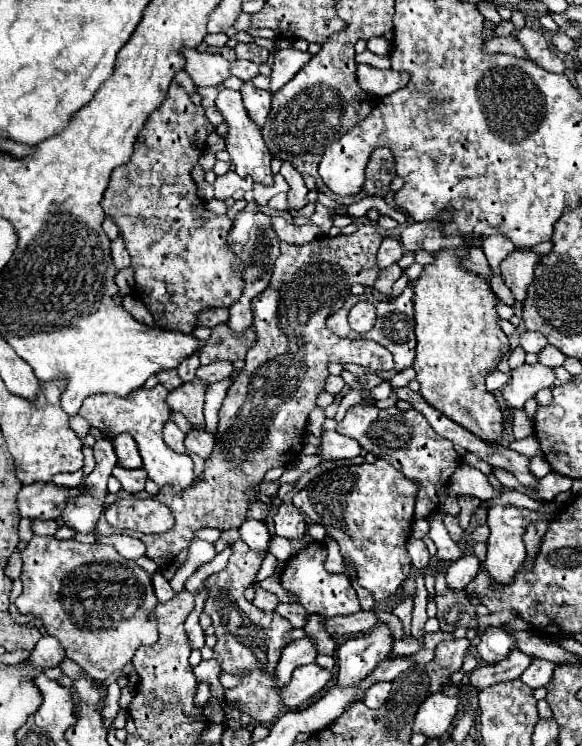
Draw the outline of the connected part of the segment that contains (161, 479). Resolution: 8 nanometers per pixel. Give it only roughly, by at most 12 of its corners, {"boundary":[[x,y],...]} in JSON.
{"boundary":[[163,386],[91,394],[79,414],[103,434],[131,434],[143,468],[177,492],[193,460],[163,442]]}

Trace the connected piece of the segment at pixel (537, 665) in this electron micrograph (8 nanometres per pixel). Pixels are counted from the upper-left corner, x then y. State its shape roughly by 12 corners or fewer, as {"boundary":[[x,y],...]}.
{"boundary":[[535,658],[521,674],[529,688],[549,684],[555,662]]}

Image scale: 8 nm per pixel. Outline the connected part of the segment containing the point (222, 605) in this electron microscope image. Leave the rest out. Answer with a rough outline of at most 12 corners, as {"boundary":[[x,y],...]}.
{"boundary":[[243,540],[205,580],[225,700],[259,724],[281,714],[271,686],[293,626],[243,596],[265,552]]}

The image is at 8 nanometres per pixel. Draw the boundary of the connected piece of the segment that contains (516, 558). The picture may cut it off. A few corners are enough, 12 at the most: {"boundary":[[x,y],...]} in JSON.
{"boundary":[[493,506],[483,566],[493,586],[513,582],[523,534],[543,516],[517,506]]}

